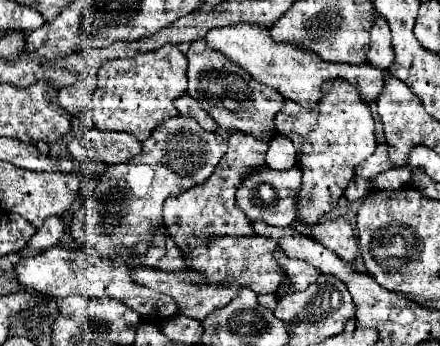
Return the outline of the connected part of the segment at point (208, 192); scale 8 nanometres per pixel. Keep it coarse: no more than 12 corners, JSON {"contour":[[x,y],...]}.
{"contour":[[232,133],[204,183],[164,203],[164,225],[186,241],[254,235],[236,207],[244,173],[264,165],[268,143]]}

